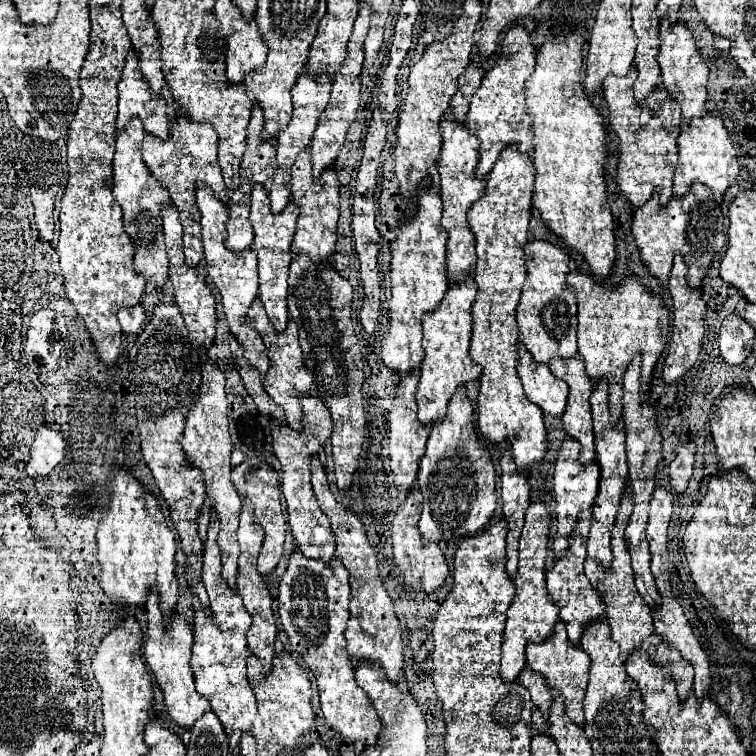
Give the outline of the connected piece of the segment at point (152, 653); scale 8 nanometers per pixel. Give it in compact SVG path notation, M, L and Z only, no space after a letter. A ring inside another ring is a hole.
M152 593L146 599L146 613L148 613L148 641L144 647L144 655L146 655L146 663L152 669L158 685L162 687L164 701L166 701L166 713L178 727L192 727L192 723L198 721L210 709L210 703L202 695L198 695L194 689L196 687L194 673L190 667L192 629L180 615L174 615L172 623L166 621L160 611L156 593ZM164 627L168 627L168 631L164 631Z

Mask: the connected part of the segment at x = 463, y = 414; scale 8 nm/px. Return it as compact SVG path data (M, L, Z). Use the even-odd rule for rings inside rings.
M458 387L458 391L452 395L448 403L448 413L446 419L440 423L432 425L426 453L420 461L418 469L418 485L424 495L422 501L422 517L420 517L420 535L424 543L440 543L440 541L454 541L454 539L464 539L468 535L478 533L486 523L492 519L494 509L496 509L496 473L494 465L490 459L490 453L484 445L482 439L476 437L474 431L474 413L472 405L466 397L466 387Z

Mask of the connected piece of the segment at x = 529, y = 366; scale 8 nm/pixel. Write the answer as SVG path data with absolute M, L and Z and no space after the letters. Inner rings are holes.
M518 343L518 375L528 399L542 407L546 415L562 415L568 401L568 387L556 379L542 363L534 363L532 355Z

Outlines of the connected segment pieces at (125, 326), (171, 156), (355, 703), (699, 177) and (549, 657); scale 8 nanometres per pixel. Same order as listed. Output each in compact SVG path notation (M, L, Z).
M136 305L132 309L120 309L118 311L118 321L120 321L122 331L126 335L136 335L140 325L146 323L146 315L144 315L144 309L140 305Z
M178 117L176 123L170 127L170 137L166 141L160 141L154 135L146 135L142 141L142 155L144 163L150 169L150 175L162 183L170 197L174 207L180 213L180 221L184 225L184 255L186 255L186 265L188 267L198 267L204 259L204 249L200 241L200 211L196 205L196 189L198 181L206 183L212 187L214 195L228 205L228 187L224 185L224 179L220 175L220 165L216 157L218 149L218 135L208 123L190 123L188 119Z
M294 551L280 581L278 613L290 643L294 643L294 651L298 649L302 661L316 675L320 707L328 725L350 743L364 743L370 747L378 741L380 719L364 691L356 685L354 667L346 653L344 631L350 617L350 595L348 571L342 567L340 559L324 565L322 561L306 559L300 551Z
M706 115L700 119L692 119L688 125L684 125L678 137L678 155L680 159L674 175L674 197L684 197L694 181L704 183L714 195L724 195L726 189L736 181L740 171L736 151L720 117Z
M560 621L554 629L554 633L544 643L528 643L526 645L526 663L532 671L540 673L546 679L546 685L556 691L556 695L562 695L564 699L564 711L566 715L578 725L584 727L584 711L582 711L582 699L588 685L588 669L590 669L590 657L576 645L570 643L566 635L566 625Z

